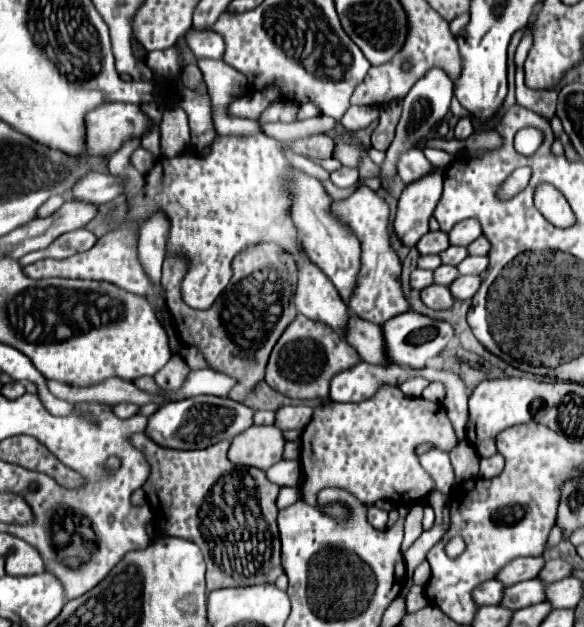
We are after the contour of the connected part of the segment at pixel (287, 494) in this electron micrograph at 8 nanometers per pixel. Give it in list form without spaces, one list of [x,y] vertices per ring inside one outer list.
[[[282,486],[280,494],[278,494],[278,508],[294,504],[298,498],[300,498],[300,488],[286,488],[286,486]]]

